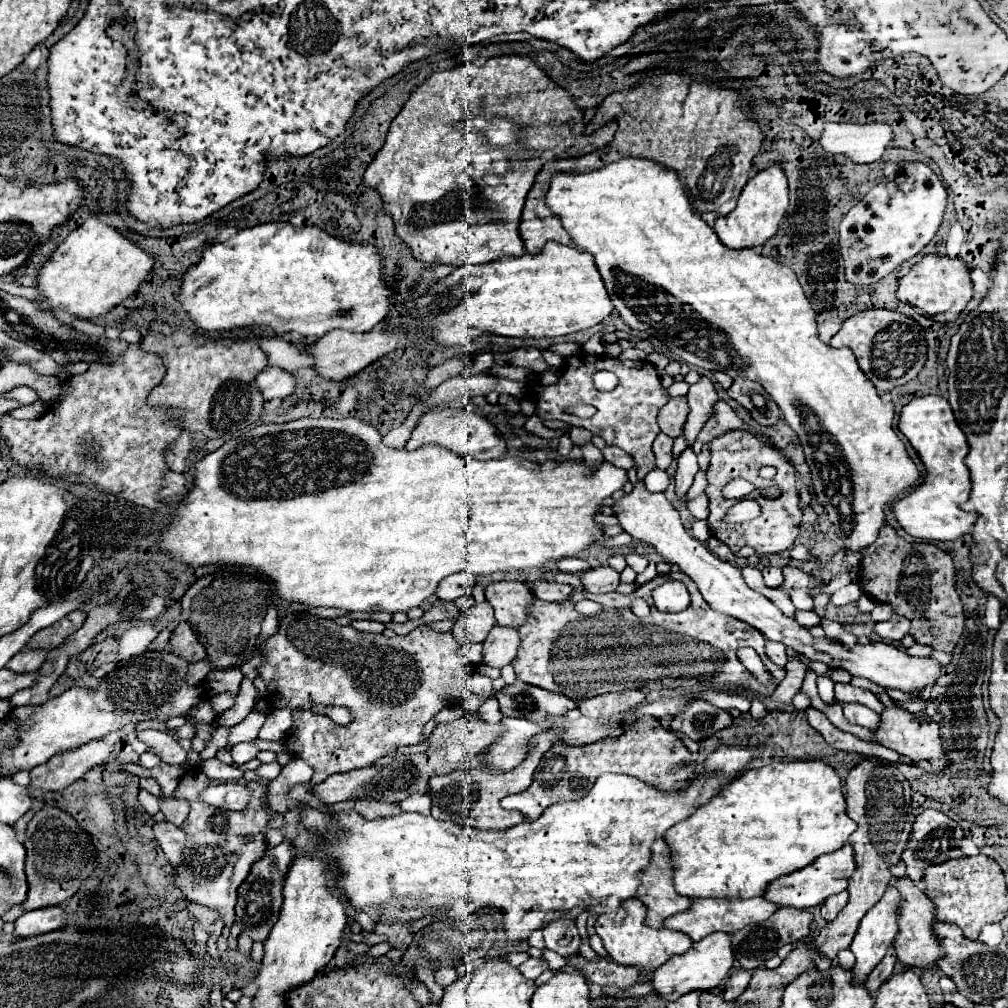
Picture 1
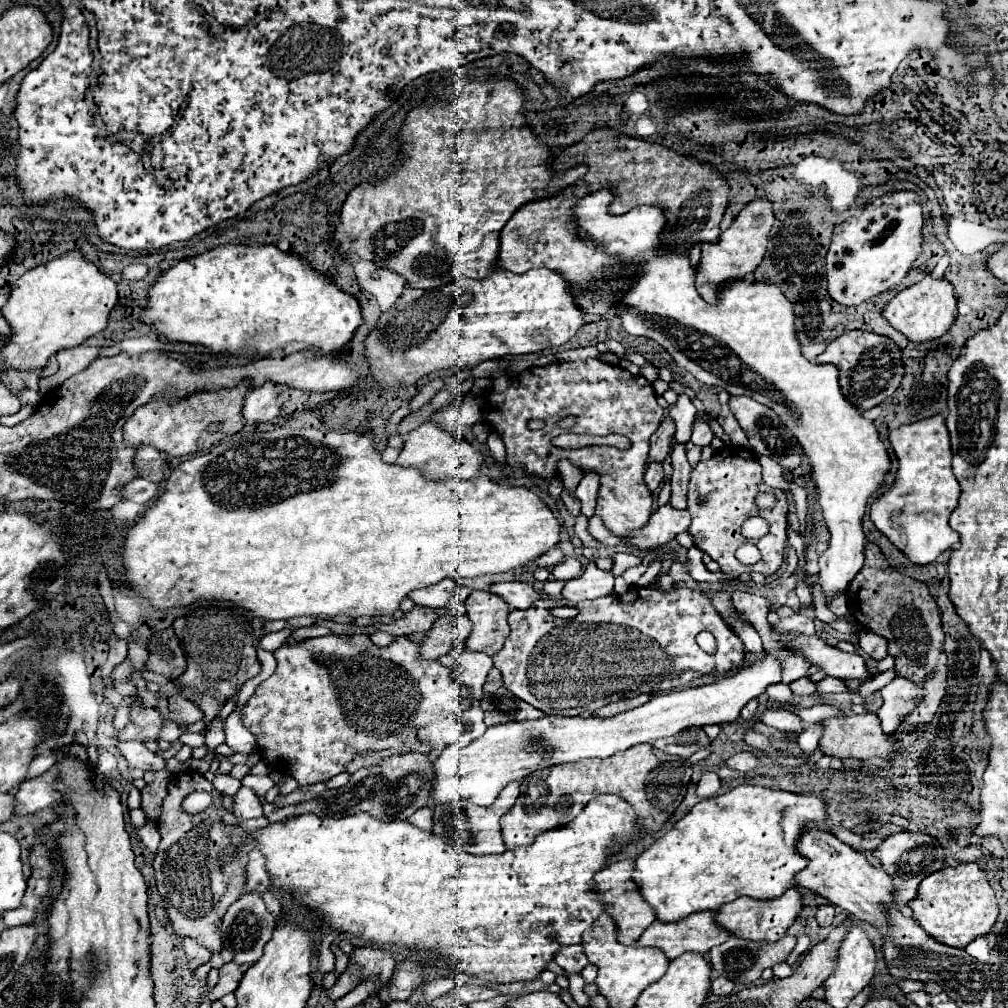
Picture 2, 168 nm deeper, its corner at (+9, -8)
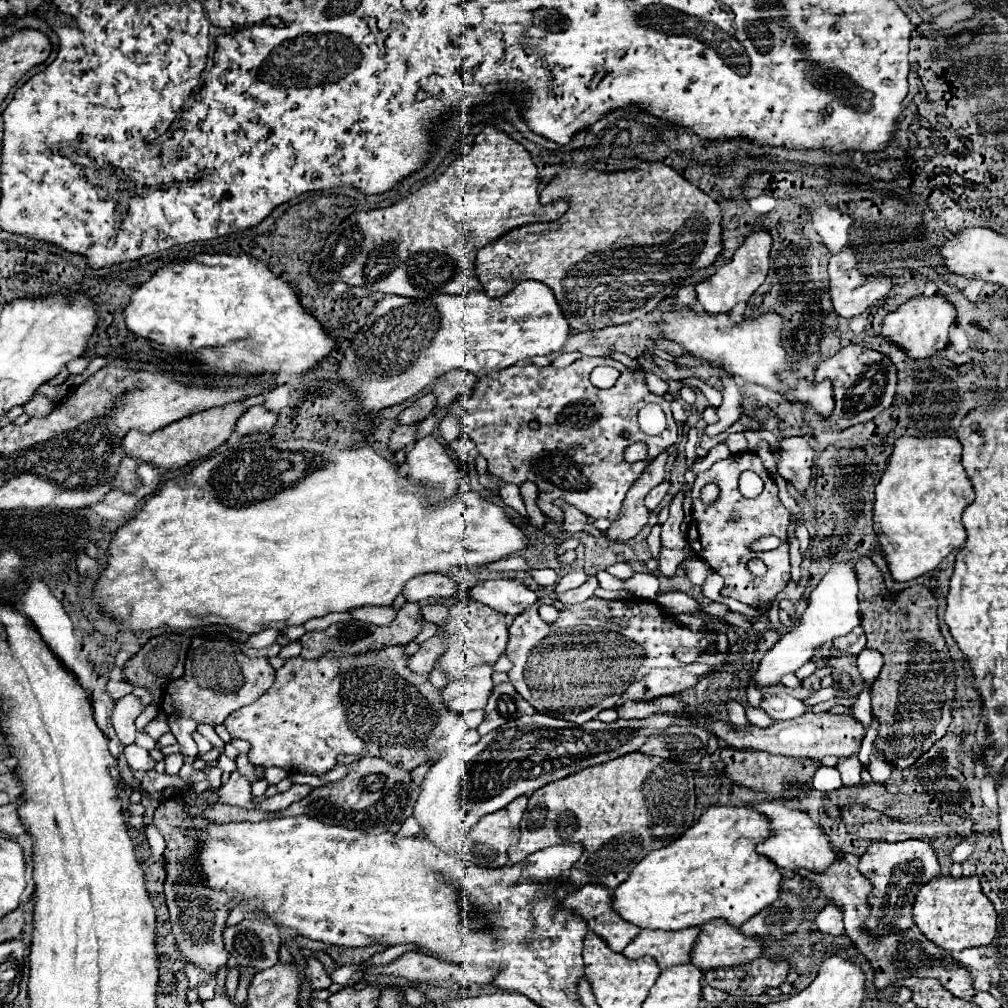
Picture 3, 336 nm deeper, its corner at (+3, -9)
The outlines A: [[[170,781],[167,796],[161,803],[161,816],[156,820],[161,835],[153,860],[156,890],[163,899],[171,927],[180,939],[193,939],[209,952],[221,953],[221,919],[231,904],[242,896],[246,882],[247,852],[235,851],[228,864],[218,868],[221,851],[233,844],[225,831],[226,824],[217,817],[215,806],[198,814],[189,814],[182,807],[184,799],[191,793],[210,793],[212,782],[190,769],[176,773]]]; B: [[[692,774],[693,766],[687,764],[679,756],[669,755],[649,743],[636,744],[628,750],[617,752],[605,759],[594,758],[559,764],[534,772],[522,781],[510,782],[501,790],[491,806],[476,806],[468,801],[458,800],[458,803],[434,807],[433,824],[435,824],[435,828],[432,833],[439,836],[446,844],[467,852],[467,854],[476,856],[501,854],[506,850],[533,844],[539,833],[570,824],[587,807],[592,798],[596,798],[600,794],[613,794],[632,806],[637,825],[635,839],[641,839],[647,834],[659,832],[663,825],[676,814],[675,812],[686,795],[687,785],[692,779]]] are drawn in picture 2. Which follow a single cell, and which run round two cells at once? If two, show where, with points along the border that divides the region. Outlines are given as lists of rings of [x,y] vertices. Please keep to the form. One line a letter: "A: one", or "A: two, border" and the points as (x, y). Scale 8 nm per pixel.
A: one
B: two, border (520, 781), (519, 792), (515, 802), (509, 811), (499, 819), (502, 840), (506, 849)

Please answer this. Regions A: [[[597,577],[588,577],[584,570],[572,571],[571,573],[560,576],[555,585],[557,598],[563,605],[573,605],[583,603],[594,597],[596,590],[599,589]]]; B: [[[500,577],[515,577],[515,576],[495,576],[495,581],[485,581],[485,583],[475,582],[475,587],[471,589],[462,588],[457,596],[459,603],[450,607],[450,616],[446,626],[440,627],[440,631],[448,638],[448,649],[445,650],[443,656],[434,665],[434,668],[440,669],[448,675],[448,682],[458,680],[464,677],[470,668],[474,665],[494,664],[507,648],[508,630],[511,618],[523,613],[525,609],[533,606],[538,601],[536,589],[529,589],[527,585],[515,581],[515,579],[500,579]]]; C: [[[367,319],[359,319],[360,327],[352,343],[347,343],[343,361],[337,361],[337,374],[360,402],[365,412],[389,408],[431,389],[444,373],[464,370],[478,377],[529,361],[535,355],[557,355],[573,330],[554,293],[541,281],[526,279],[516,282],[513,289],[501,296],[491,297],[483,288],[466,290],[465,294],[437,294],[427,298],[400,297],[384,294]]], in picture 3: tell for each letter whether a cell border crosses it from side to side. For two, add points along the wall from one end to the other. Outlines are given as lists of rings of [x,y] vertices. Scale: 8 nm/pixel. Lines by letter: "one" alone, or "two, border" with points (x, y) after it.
A: two, border (588, 577), (579, 586), (558, 594)
B: two, border (460, 599), (469, 597), (479, 600), (511, 617)
C: one

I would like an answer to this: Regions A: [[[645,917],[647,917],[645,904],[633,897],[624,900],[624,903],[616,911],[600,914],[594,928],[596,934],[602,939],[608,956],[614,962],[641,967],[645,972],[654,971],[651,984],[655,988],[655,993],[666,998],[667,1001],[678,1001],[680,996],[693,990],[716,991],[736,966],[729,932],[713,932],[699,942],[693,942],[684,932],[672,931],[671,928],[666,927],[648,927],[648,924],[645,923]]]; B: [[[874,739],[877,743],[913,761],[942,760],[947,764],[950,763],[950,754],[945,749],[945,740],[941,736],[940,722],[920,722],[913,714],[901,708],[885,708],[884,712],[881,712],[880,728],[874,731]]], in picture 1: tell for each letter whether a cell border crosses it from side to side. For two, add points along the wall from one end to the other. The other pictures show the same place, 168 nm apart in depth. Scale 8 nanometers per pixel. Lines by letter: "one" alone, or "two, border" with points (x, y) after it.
A: two, border (693, 942), (688, 949), (681, 953), (673, 954), (654, 971)
B: one

